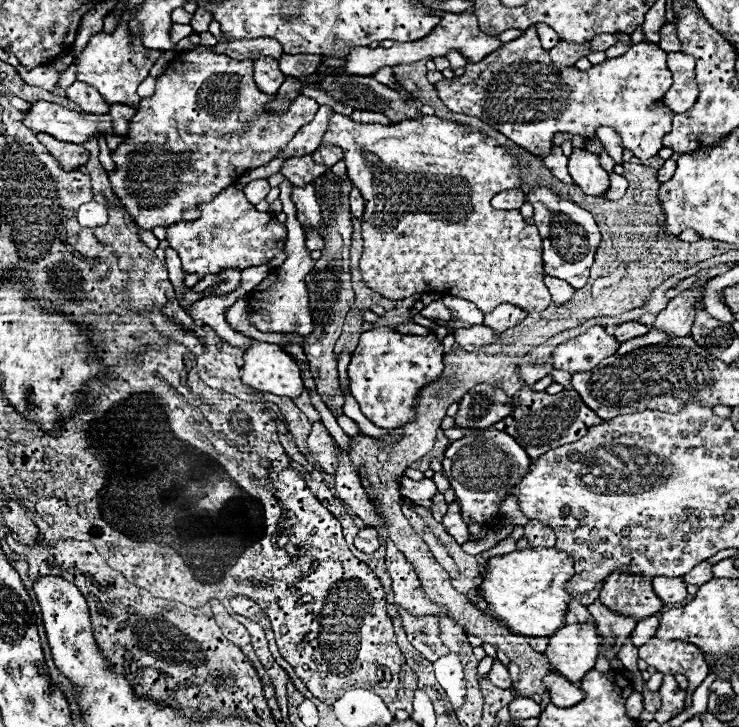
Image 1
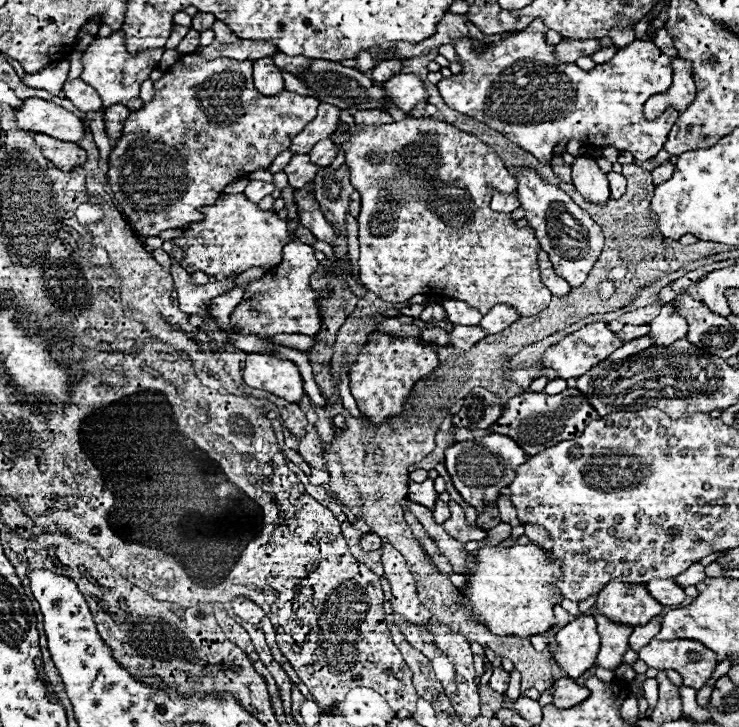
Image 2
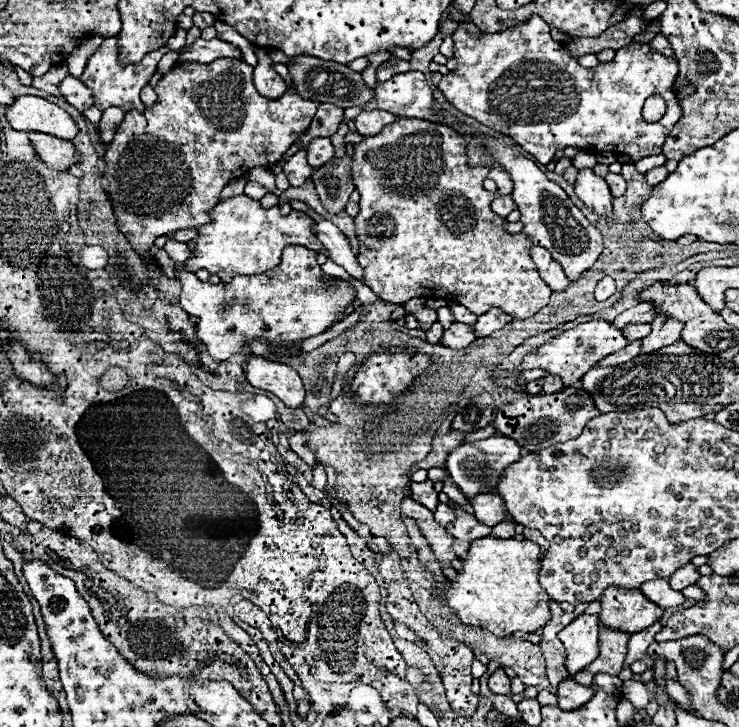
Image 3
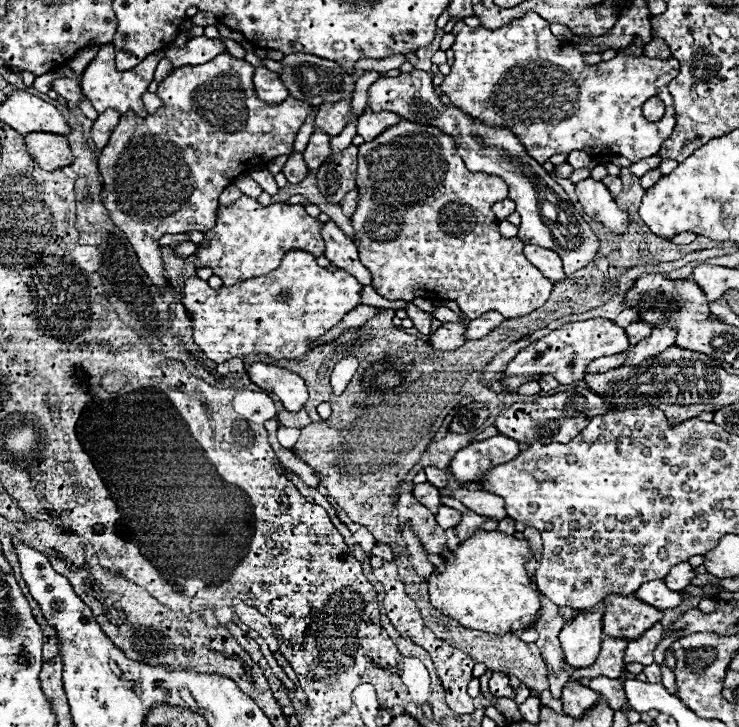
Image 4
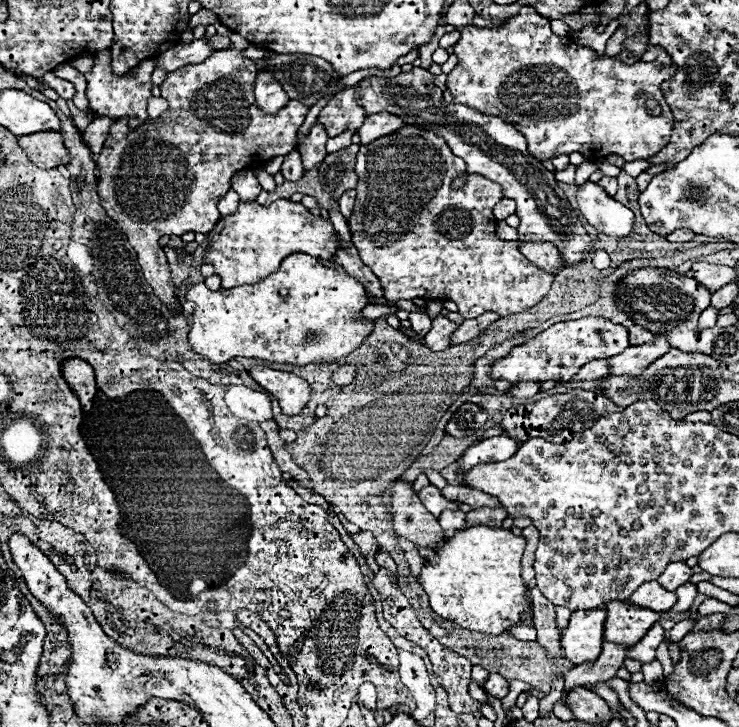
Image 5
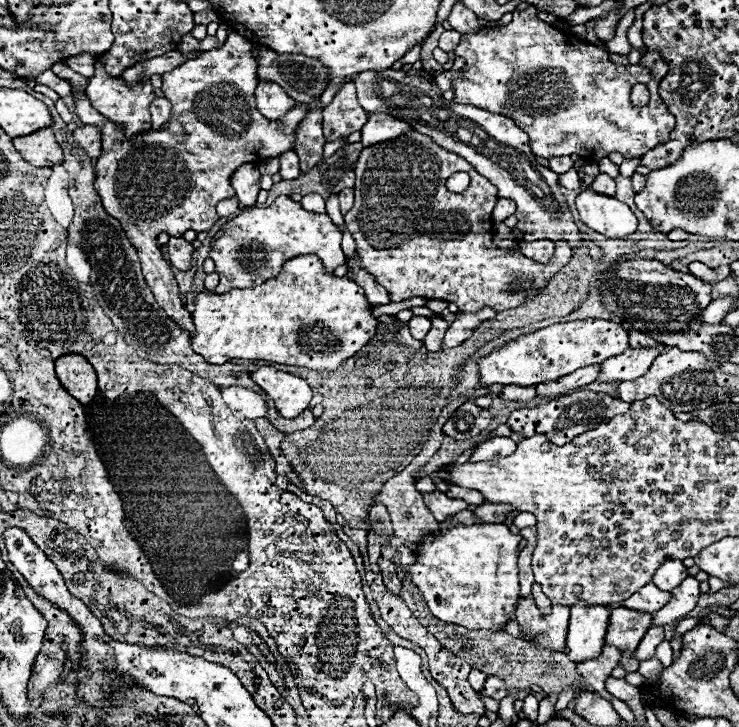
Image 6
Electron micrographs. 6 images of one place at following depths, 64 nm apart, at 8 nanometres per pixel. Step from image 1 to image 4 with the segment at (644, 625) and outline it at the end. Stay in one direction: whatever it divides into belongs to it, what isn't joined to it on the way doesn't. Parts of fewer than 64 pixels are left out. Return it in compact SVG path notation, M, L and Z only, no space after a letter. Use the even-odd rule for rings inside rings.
M654 624L650 630L646 630L640 638L628 642L628 648L626 648L626 664L628 662L640 662L644 666L652 664L654 662L654 650L656 646L660 644L662 640L662 634L664 634L664 628L660 624Z

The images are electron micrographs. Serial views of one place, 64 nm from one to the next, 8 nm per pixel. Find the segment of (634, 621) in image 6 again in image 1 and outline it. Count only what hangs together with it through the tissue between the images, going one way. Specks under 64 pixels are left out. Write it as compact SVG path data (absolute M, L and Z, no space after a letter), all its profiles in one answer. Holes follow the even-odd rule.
M610 574L600 590L598 600L608 610L616 614L628 614L636 620L654 616L664 608L664 602L652 590L652 578L640 574Z

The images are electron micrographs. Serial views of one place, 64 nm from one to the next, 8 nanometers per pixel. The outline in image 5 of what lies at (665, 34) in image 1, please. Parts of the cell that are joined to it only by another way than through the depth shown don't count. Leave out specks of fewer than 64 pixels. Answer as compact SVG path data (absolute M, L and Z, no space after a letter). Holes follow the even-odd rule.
M650 46L650 48L644 52L642 60L644 60L644 62L660 62L660 64L672 64L672 62L670 62L670 56L668 56L668 54L666 54L666 50L664 50L664 48L660 48L660 46Z

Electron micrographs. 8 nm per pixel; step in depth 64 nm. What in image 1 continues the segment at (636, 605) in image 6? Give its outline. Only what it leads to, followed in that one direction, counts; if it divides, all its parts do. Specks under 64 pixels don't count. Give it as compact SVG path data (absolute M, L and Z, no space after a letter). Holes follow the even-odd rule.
M656 576L656 578L652 578L652 588L664 604L678 604L688 596L686 584L682 582L682 578Z

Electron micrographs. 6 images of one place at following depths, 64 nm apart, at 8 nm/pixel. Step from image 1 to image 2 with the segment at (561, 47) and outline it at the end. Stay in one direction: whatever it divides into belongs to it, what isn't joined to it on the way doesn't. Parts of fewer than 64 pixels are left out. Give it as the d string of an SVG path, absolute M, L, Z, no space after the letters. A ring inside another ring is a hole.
M590 38L590 40L562 40L556 46L556 56L562 62L576 62L580 56L592 56L594 52L600 50L600 42L598 38Z

